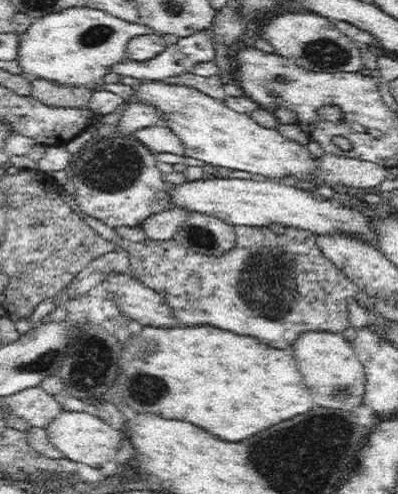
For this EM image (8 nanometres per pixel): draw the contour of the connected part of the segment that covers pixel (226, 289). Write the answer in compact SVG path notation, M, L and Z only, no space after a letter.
M86 215L80 216L83 217L87 223L101 236L103 239L108 239L116 245L116 251L124 251L129 258L130 269L127 273L131 275L131 278L135 278L137 281L141 281L141 284L151 288L155 291L164 301L169 302L171 308L173 308L173 317L175 319L174 327L175 328L187 328L187 327L196 327L201 325L209 325L221 330L229 331L235 334L240 334L241 336L255 336L259 341L265 342L268 346L272 346L275 349L286 349L292 348L294 343L297 341L297 337L301 336L306 332L313 331L327 331L329 333L341 334L347 328L349 328L350 321L347 318L347 302L351 301L352 298L359 297L360 290L349 281L349 278L345 278L341 274L341 270L337 268L337 265L329 262L321 248L317 245L316 235L310 231L305 231L304 229L295 229L293 227L285 227L285 232L281 235L273 233L272 230L269 230L267 227L253 227L253 226L234 226L235 230L235 245L233 249L225 251L222 257L216 256L205 256L198 251L189 251L185 245L181 242L175 240L175 238L167 239L167 241L157 241L146 238L141 242L130 242L121 238L117 232L108 225L104 223L99 223L96 219L88 217Z

